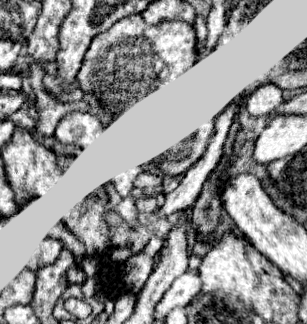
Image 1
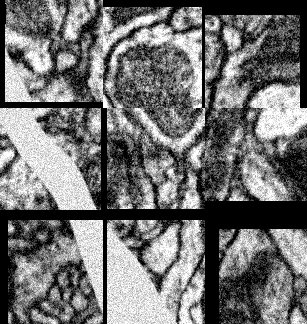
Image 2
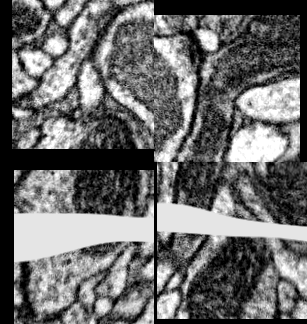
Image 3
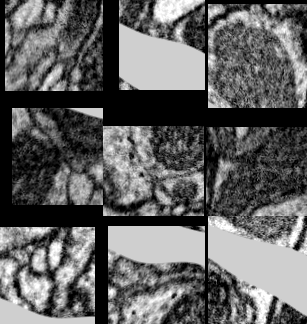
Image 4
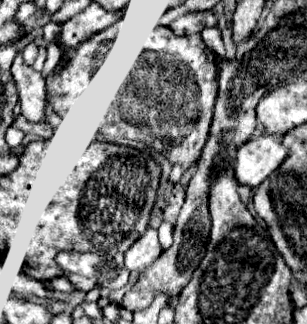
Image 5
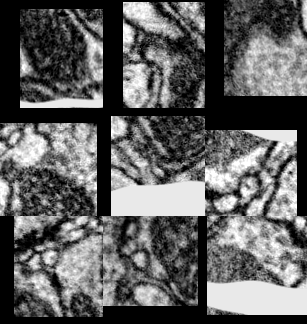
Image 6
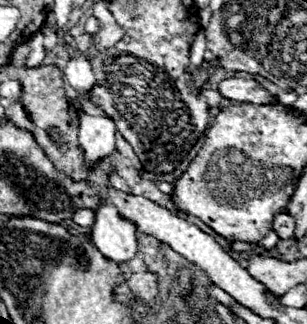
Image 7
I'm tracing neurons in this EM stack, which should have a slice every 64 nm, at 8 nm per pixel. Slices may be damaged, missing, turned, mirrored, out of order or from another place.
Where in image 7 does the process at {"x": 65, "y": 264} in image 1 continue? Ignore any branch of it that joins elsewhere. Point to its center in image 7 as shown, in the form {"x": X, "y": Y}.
{"x": 139, "y": 84}

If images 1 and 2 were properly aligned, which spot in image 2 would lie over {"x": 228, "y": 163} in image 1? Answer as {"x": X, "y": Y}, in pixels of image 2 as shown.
{"x": 229, "y": 130}

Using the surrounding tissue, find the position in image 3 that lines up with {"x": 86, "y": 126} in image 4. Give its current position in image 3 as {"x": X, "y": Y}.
{"x": 291, "y": 215}

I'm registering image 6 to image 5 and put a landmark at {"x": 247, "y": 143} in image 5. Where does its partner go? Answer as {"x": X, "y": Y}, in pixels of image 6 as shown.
{"x": 136, "y": 42}

